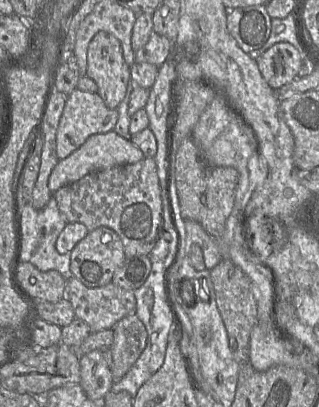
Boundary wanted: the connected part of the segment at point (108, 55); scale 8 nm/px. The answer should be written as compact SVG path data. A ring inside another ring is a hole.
M100 31L91 40L86 76L97 84L97 93L105 105L117 109L125 97L131 70L119 40L112 34Z

